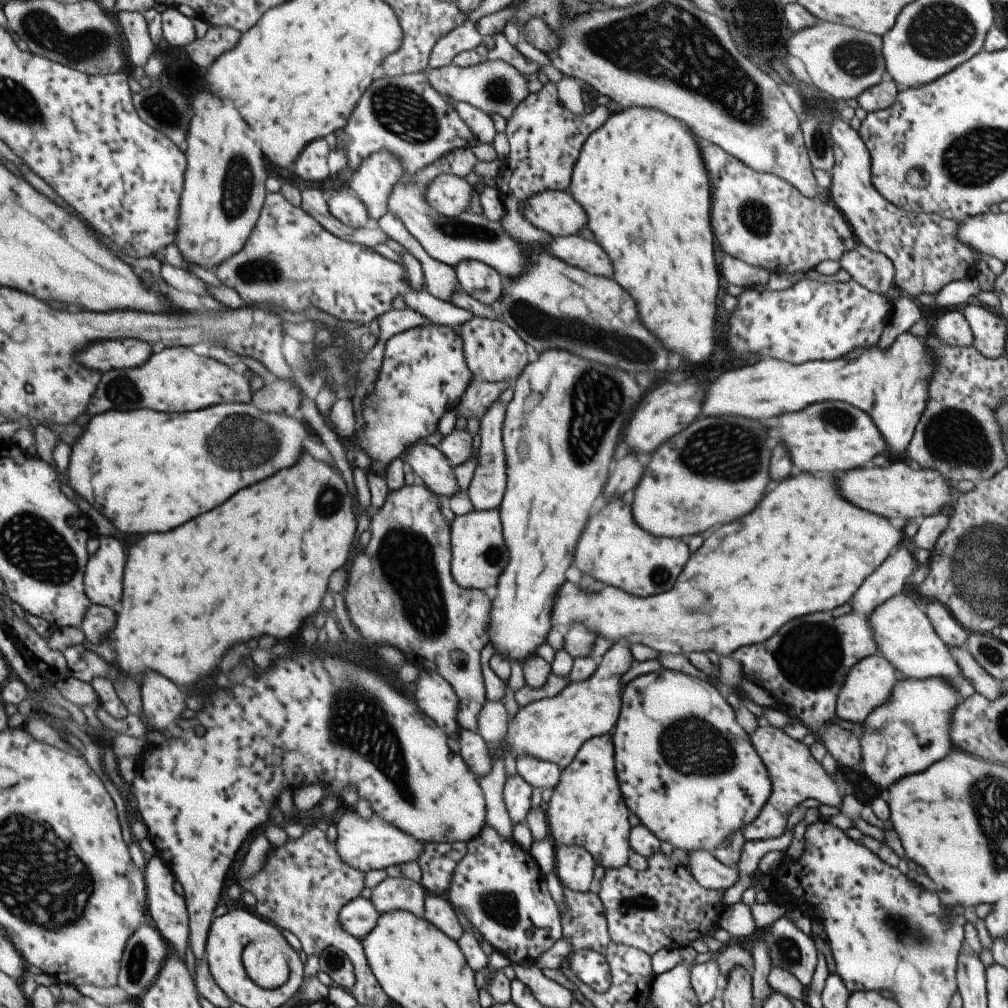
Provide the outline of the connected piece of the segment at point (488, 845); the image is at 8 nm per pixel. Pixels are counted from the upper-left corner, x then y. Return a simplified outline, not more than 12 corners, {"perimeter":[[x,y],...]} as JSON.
{"perimeter":[[485,824],[445,897],[510,964],[562,936],[529,851]]}

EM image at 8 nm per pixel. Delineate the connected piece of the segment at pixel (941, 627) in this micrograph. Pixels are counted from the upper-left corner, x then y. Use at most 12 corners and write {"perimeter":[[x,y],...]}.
{"perimeter":[[928,601],[925,616],[951,648],[962,648],[966,631],[940,602]]}

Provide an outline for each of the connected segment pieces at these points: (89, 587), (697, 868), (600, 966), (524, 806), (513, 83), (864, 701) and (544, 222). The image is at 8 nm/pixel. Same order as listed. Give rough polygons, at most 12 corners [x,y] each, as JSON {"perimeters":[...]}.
{"perimeters":[[[99,536],[83,590],[91,605],[121,598],[123,548]],[[707,850],[685,852],[687,870],[707,890],[737,882],[737,869]],[[594,950],[569,958],[573,981],[601,994],[609,988],[609,967]],[[515,772],[504,780],[510,826],[524,822],[531,786]],[[503,60],[425,71],[451,102],[507,120],[527,80]],[[877,652],[847,670],[834,716],[861,723],[897,674]],[[566,191],[535,194],[523,220],[550,236],[573,236],[585,214]]]}

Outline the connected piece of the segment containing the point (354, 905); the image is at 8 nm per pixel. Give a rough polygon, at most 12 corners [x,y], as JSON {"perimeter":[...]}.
{"perimeter":[[354,898],[338,912],[337,922],[361,940],[379,913],[369,899]]}

